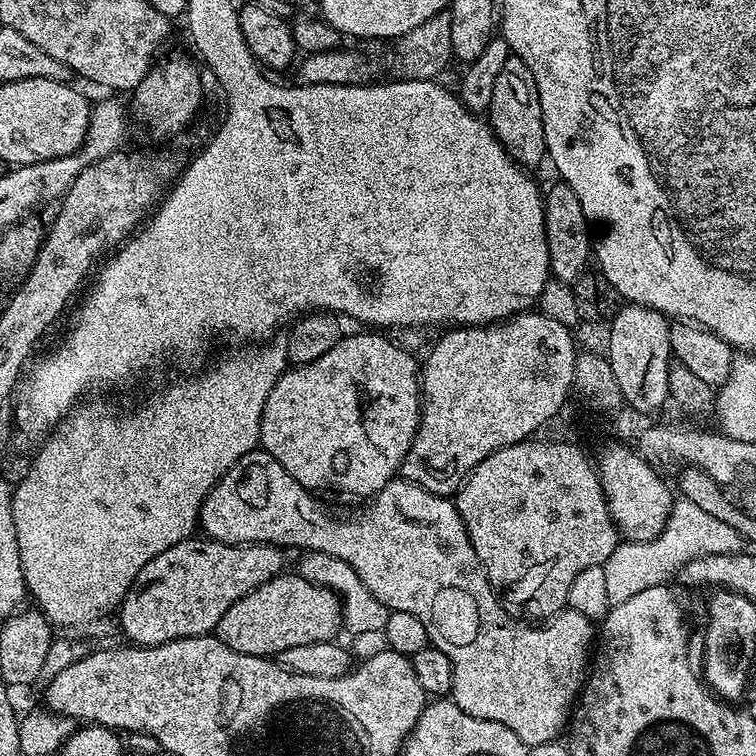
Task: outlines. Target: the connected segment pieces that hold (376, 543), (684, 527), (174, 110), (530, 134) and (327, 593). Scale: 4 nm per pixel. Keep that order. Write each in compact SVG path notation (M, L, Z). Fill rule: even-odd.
M263 450L247 452L238 462L234 462L234 466L230 466L230 470L226 470L226 474L216 483L215 488L209 490L208 499L205 500L204 507L200 510L198 524L202 532L204 528L203 535L207 539L217 540L223 544L275 544L281 550L300 548L299 550L321 552L330 554L334 558L342 558L342 562L349 564L354 570L354 574L358 574L358 578L362 578L366 590L370 590L370 594L374 594L374 598L378 598L378 602L382 602L391 611L414 614L414 618L418 618L418 622L422 622L422 626L426 626L429 645L442 650L442 654L446 654L446 658L450 658L450 666L454 670L450 699L466 714L470 714L474 718L486 718L490 722L502 722L502 726L506 726L506 730L514 730L514 734L518 734L518 738L522 738L522 742L529 746L555 740L567 729L573 707L580 694L582 681L586 676L586 669L590 664L590 653L594 648L594 624L593 621L586 618L586 614L565 610L552 617L550 622L541 623L539 626L529 626L527 623L517 620L515 616L511 616L500 605L500 597L496 595L495 588L490 586L490 582L486 578L486 570L481 564L478 554L474 554L474 546L468 537L464 519L458 514L455 503L414 482L403 478L391 480L389 484L382 486L382 490L376 493L371 502L365 503L368 504L365 508L356 508L353 512L346 513L345 516L335 516L326 505L319 504L312 496L315 495L309 489L303 488L285 470L282 462L278 462L270 453Z
M683 498L672 505L665 528L650 541L624 540L616 545L614 554L606 558L602 565L606 574L606 598L609 605L626 602L626 598L634 598L634 594L642 594L642 590L659 588L669 583L668 579L679 568L688 563L699 561L701 556L734 556L745 551L746 542L738 530L726 526L719 518L706 514L694 502Z
M172 52L169 56L161 55L149 67L146 78L138 82L131 93L131 111L140 115L142 123L148 127L148 132L154 139L163 136L176 136L196 116L200 103L204 100L204 88L200 85L200 72L180 52Z
M509 58L494 81L494 95L486 113L488 125L512 159L521 167L531 168L547 155L545 130L542 128L542 106L538 102L538 86L526 62Z
M281 574L270 578L270 582L258 586L242 598L238 598L238 602L234 602L234 606L230 606L230 610L226 610L226 614L222 614L214 633L216 637L222 642L226 642L226 646L230 646L230 650L235 652L269 658L279 657L280 652L290 650L290 646L306 646L310 642L336 640L338 636L336 631L341 631L342 628L339 598L329 588L318 586L298 574L288 575Z

